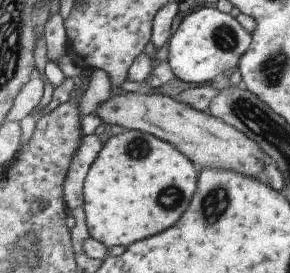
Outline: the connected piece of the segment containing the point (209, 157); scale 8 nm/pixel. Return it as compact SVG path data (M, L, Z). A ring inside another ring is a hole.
M115 92L103 105L99 105L95 113L101 122L109 125L122 126L128 130L138 130L151 133L163 141L178 146L190 161L195 161L199 168L231 169L235 173L243 173L247 177L261 176L261 167L265 161L270 161L266 154L245 134L223 123L221 119L185 105L176 97L166 95Z

